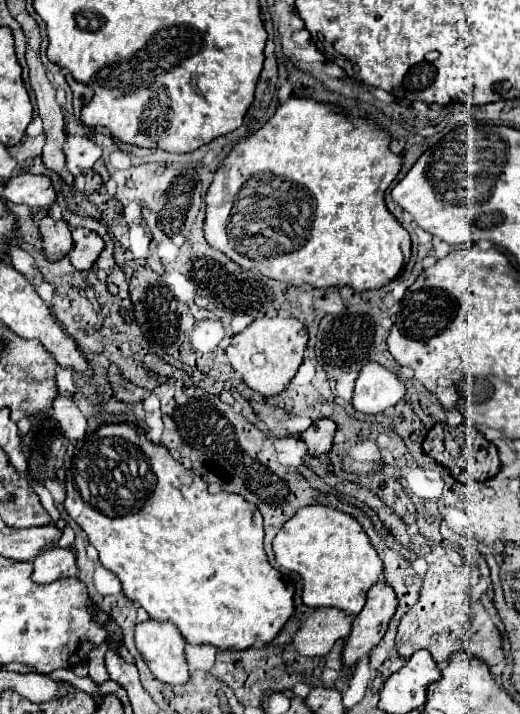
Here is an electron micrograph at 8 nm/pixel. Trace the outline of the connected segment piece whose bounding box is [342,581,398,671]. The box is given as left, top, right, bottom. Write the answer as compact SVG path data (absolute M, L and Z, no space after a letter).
M384 581L374 585L364 609L352 621L352 631L346 637L342 663L348 671L354 671L356 665L372 653L388 629L388 621L396 611L398 599L390 585Z

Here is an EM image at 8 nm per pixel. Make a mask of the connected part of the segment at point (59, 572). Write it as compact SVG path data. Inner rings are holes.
M56 547L52 551L40 553L34 559L34 571L32 571L34 583L52 583L56 579L76 577L76 575L78 575L78 565L70 549Z

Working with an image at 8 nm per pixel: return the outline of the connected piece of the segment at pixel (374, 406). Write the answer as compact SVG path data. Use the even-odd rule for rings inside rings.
M368 363L360 369L356 379L352 407L364 415L378 415L394 407L404 393L404 383L392 371L384 369L380 363Z

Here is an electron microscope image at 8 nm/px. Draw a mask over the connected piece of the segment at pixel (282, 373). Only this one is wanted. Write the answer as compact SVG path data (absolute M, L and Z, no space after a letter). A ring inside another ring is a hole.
M264 317L252 321L240 335L232 337L232 343L226 349L230 365L242 375L244 383L262 393L262 395L278 395L286 389L286 385L296 375L302 353L308 343L306 327L294 317Z

